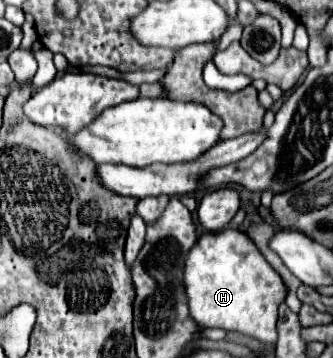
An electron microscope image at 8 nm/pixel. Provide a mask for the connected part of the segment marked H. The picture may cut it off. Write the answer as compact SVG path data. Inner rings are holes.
M224 228L220 232L204 232L196 246L190 250L184 266L184 286L190 306L190 316L198 326L204 328L224 328L242 332L248 336L254 336L260 342L276 342L276 318L278 318L278 306L286 300L288 288L282 280L282 276L266 262L258 246L254 244L248 234L236 230L236 228Z

